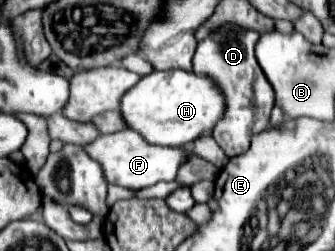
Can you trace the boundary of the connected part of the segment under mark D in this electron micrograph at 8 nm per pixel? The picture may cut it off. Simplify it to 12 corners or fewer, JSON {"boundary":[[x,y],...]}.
{"boundary":[[224,24],[198,44],[194,72],[226,110],[212,136],[230,158],[270,124],[274,88],[258,32]]}

